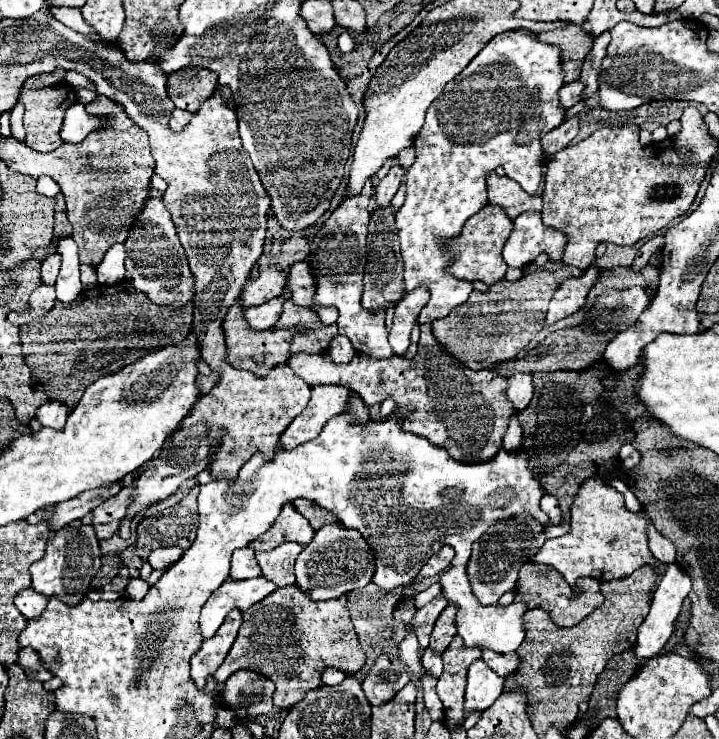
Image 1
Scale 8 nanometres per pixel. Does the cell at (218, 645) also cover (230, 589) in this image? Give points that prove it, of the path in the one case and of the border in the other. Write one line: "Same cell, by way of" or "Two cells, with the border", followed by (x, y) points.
Two cells, with the border (202, 641), (210, 640), (217, 633), (217, 630), (219, 630), (231, 610), (238, 608), (242, 613)

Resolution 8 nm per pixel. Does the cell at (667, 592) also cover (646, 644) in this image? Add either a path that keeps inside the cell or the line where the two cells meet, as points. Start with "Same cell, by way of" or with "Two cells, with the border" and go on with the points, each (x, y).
Same cell, by way of (660, 619)

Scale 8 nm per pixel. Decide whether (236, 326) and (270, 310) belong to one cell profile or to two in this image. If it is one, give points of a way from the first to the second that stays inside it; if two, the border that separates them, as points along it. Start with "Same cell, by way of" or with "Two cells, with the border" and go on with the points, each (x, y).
Two cells, with the border (244, 311), (245, 320), (247, 321), (247, 324), (249, 325), (249, 328), (251, 328), (251, 330), (263, 331), (270, 330), (274, 327)

